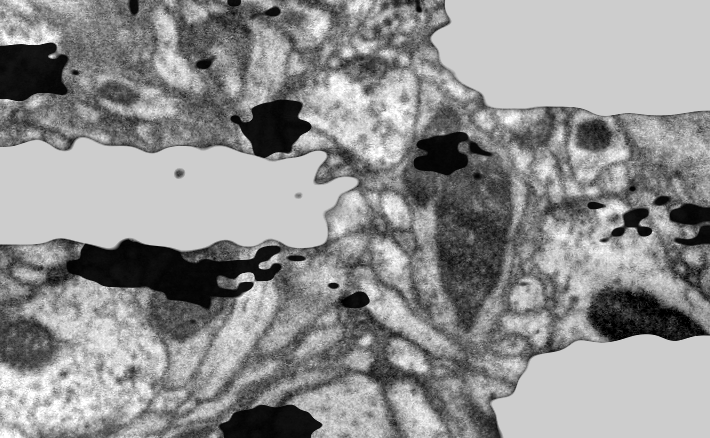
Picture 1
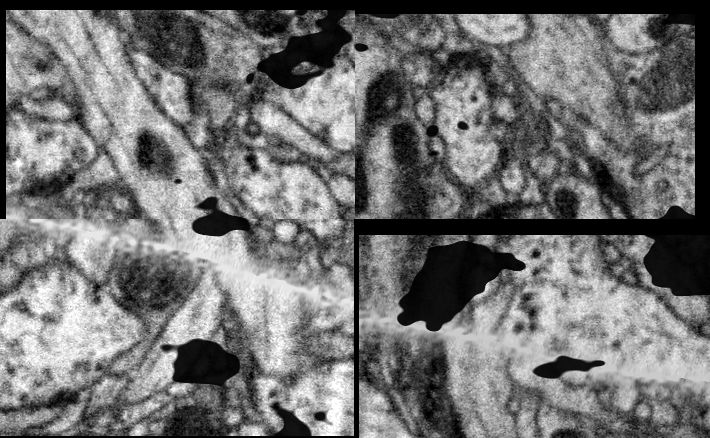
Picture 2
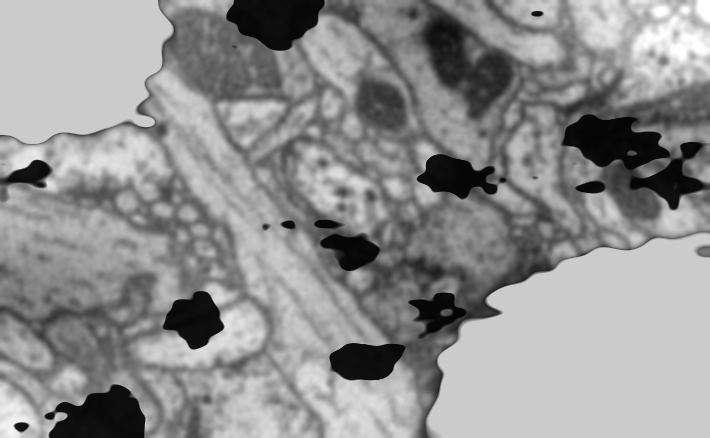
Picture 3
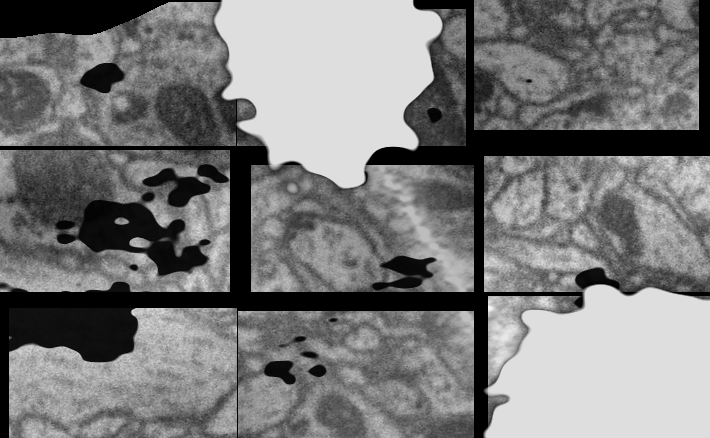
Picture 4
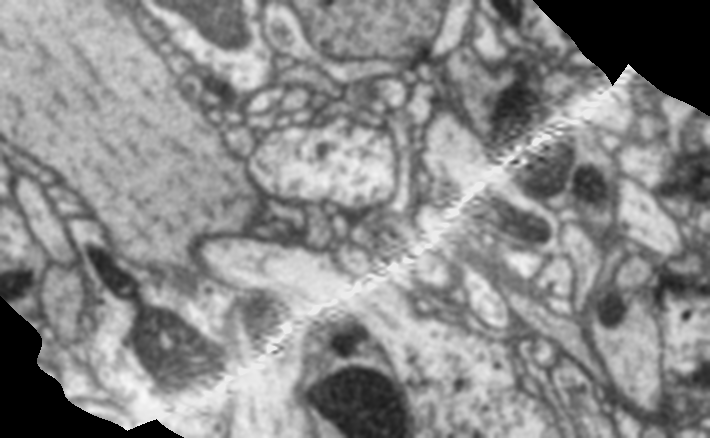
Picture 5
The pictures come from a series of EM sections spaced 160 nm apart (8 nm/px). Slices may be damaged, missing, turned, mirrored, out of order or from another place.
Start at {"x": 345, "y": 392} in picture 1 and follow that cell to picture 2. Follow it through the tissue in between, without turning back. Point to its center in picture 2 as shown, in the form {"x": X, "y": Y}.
{"x": 343, "y": 409}

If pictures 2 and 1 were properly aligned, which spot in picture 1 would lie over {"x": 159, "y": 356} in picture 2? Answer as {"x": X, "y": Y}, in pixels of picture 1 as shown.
{"x": 200, "y": 379}

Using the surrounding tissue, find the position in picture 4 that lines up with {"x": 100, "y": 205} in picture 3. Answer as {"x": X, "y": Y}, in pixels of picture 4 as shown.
{"x": 88, "y": 281}

